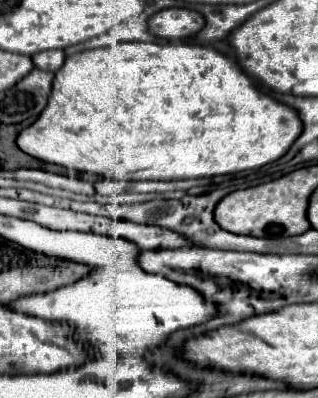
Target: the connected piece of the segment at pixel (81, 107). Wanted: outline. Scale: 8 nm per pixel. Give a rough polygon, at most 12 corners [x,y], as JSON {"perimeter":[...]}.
{"perimeter":[[214,47],[66,57],[16,145],[114,181],[280,159],[298,113]]}

